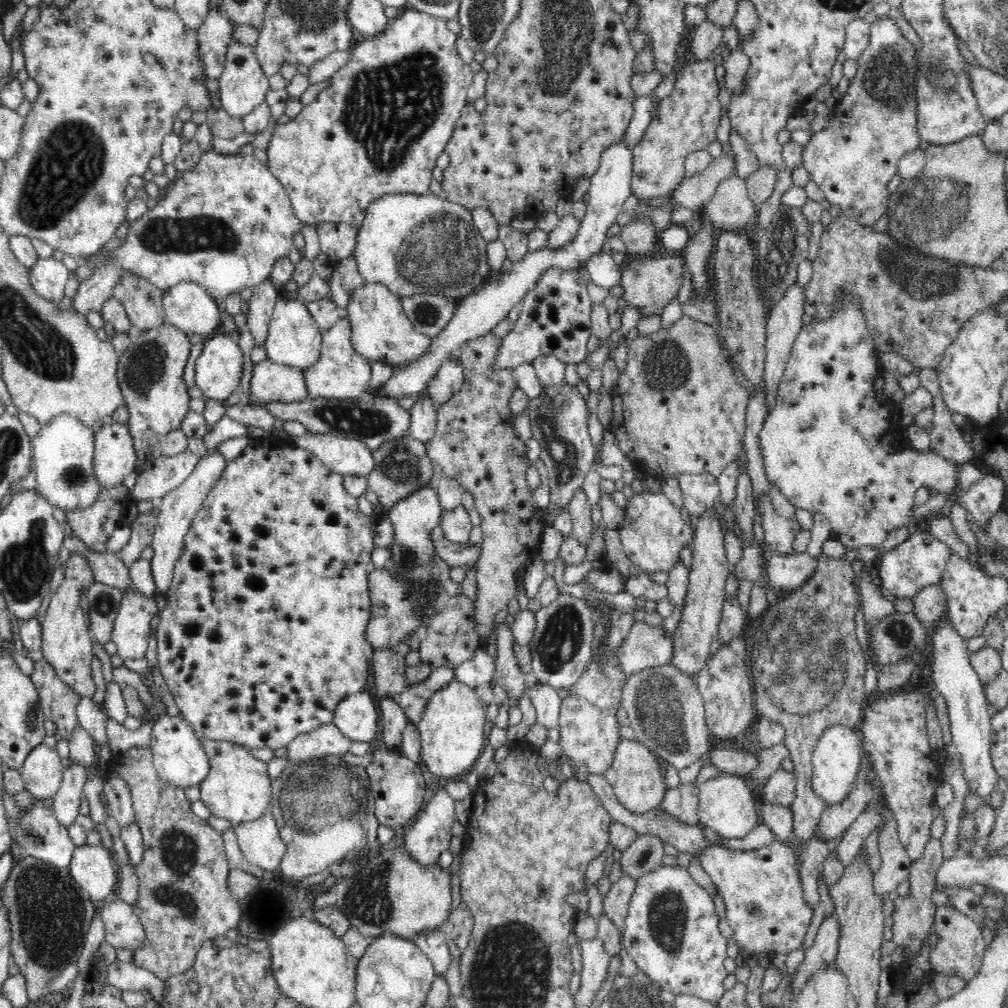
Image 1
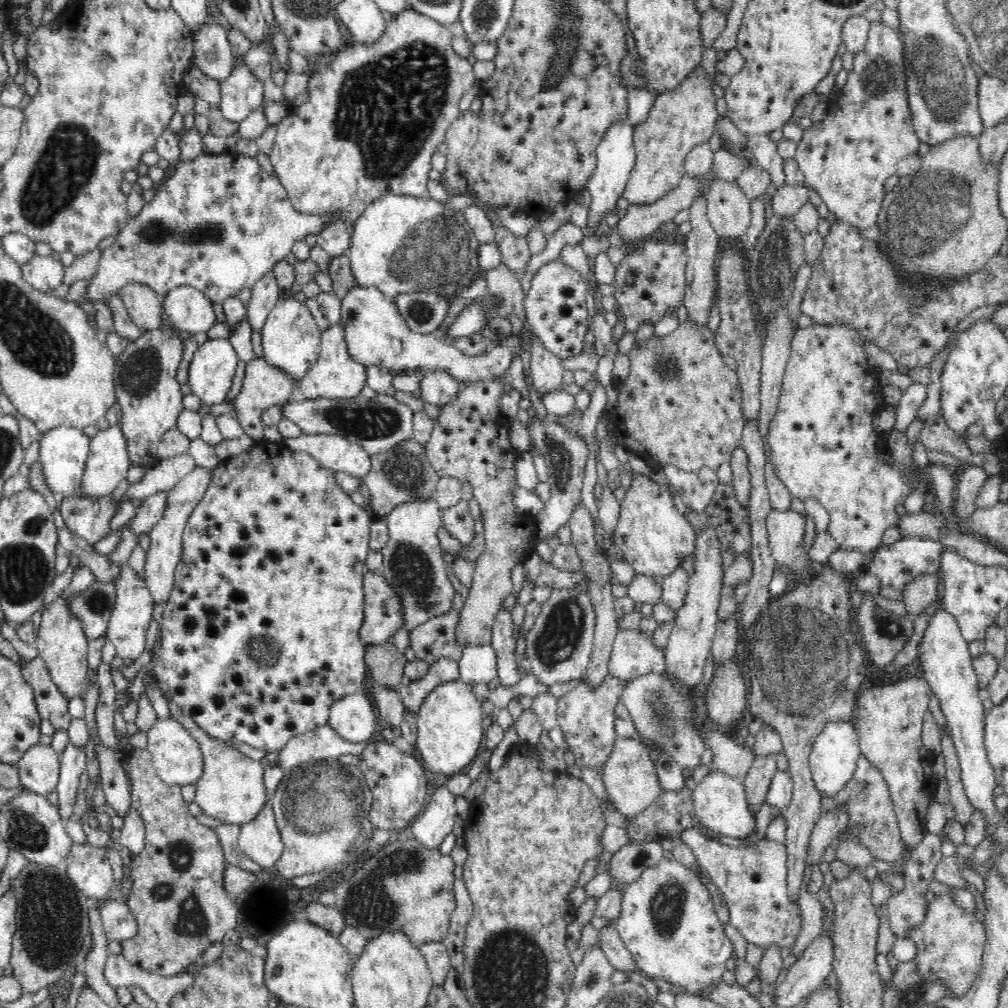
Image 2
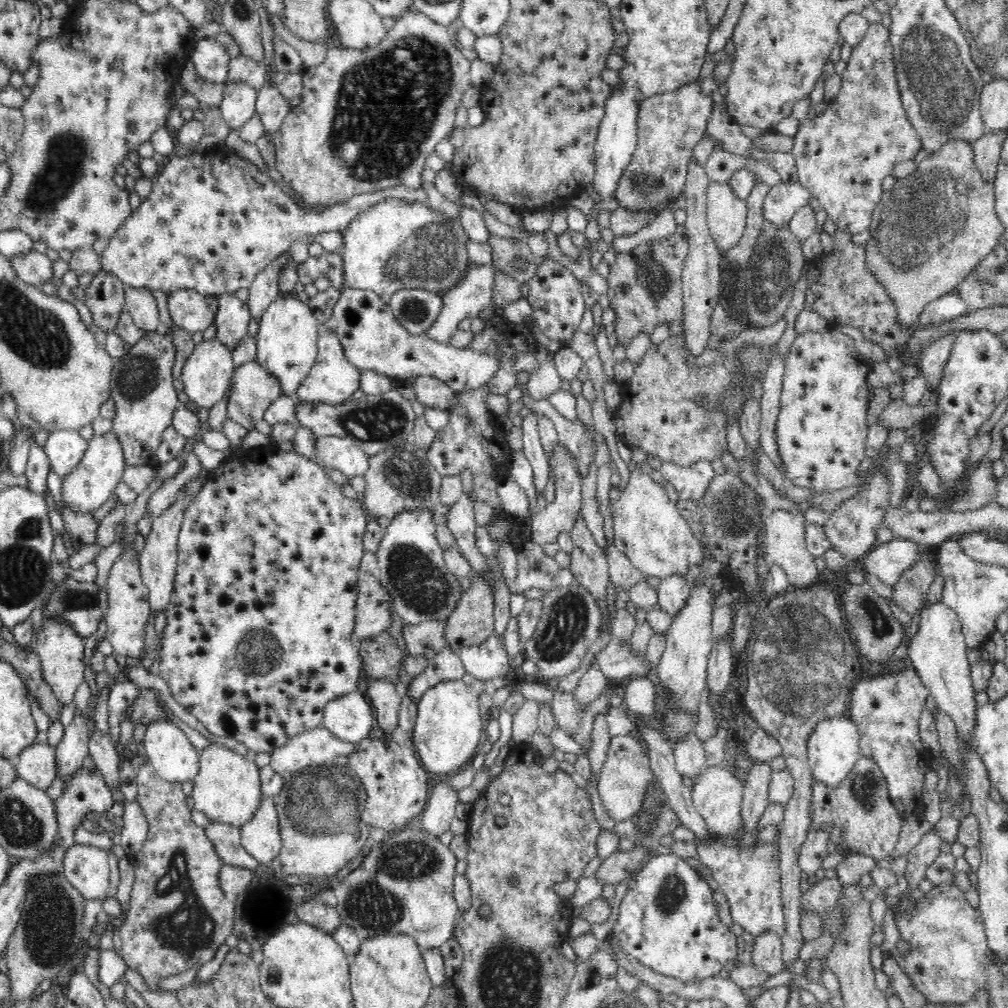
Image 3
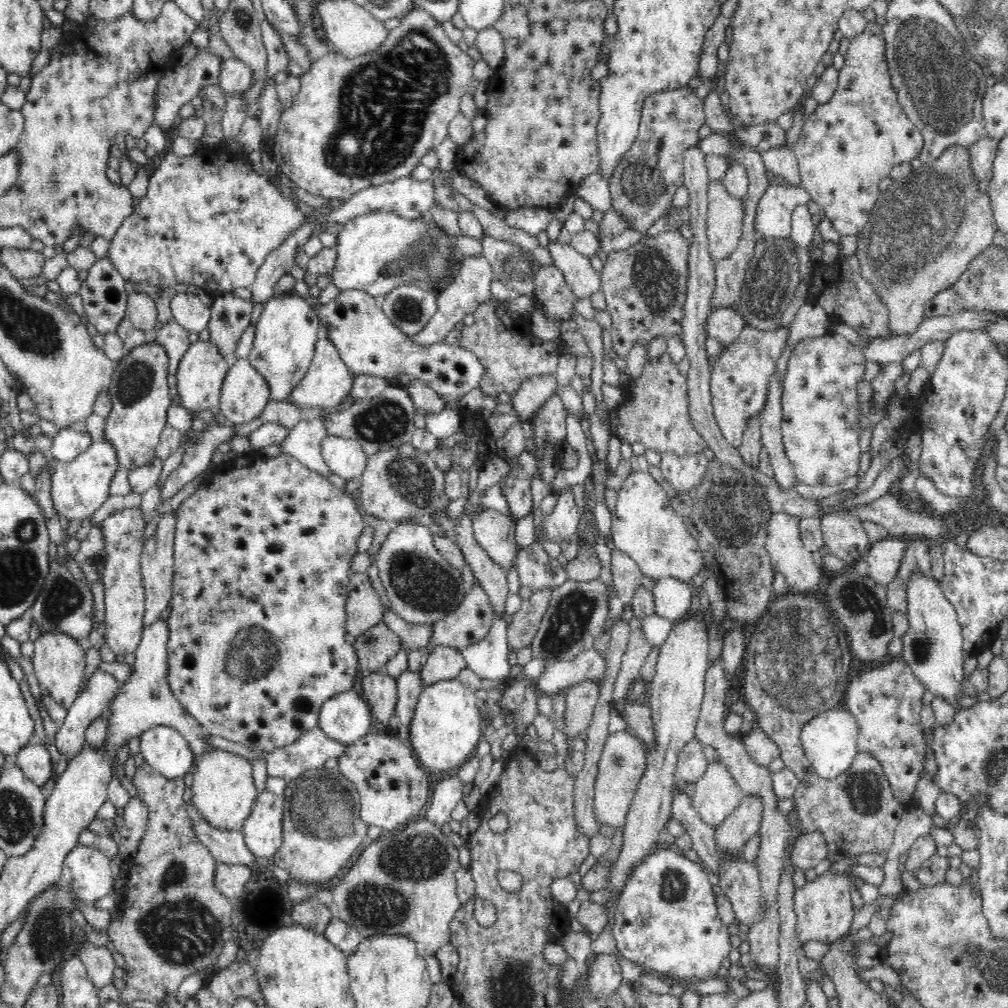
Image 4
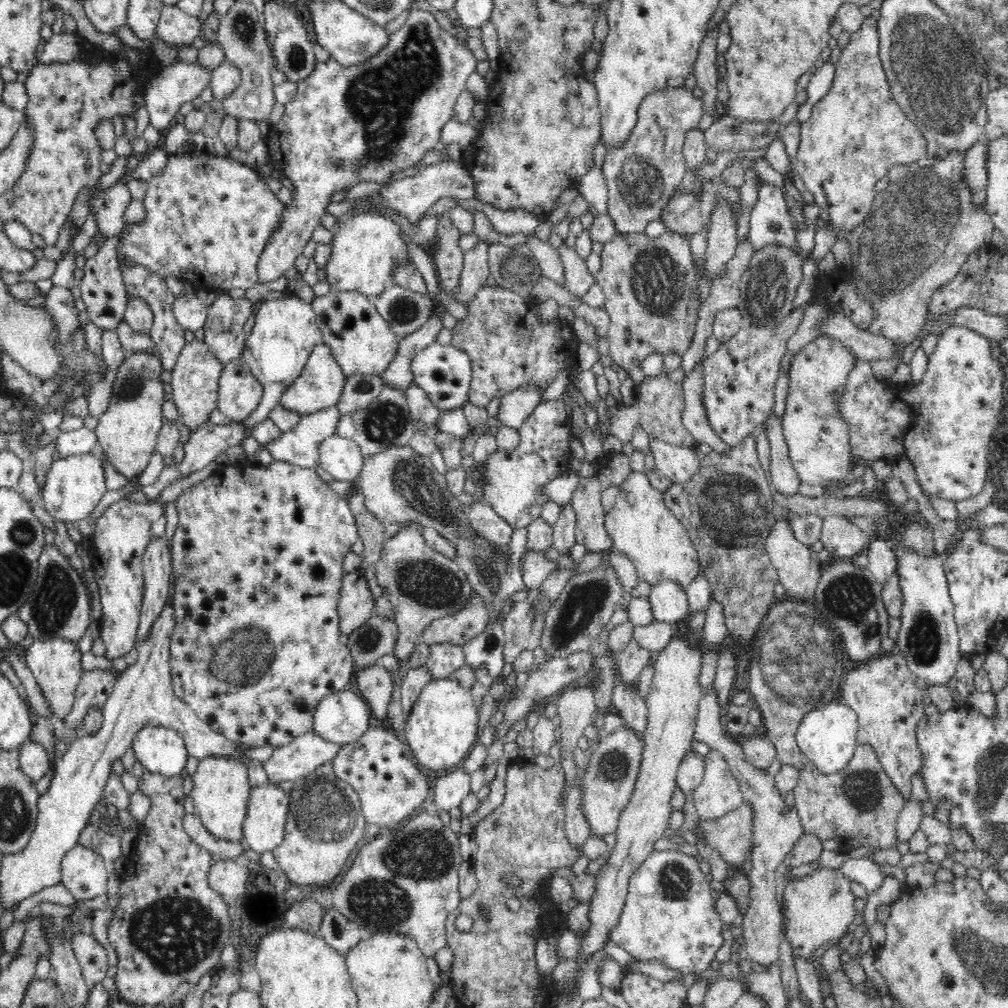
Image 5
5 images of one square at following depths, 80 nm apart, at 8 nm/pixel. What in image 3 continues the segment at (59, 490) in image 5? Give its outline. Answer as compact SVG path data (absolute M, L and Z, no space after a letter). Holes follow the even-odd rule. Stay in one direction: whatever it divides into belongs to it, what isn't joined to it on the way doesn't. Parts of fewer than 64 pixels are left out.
M108 431L105 434L94 435L87 442L87 449L81 462L73 468L70 475L62 479L61 500L64 506L69 506L73 511L85 512L95 511L114 493L118 482L123 480L126 462L122 445L116 438L116 433Z

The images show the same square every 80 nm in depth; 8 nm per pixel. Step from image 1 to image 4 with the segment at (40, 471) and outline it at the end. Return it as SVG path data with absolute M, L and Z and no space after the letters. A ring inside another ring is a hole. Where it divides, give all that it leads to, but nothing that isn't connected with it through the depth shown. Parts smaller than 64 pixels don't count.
M70 428L58 429L51 439L52 446L48 455L58 463L68 463L76 459L79 454L88 450L93 441L88 432L76 432Z

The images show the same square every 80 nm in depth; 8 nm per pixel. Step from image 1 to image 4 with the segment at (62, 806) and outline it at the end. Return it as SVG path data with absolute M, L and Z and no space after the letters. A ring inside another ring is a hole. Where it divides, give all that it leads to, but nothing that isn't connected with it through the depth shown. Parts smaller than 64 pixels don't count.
M102 669L96 670L88 679L85 689L69 706L65 721L55 736L55 745L66 758L86 743L86 728L94 718L101 716L108 701L115 696L119 684L116 677Z

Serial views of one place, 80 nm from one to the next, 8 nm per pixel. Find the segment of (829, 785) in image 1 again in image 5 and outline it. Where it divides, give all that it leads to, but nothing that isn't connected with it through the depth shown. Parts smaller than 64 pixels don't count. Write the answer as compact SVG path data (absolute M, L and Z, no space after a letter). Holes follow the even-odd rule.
M840 698L830 699L821 706L806 711L796 730L796 742L810 762L825 775L840 772L850 760L857 746L859 722L857 714Z

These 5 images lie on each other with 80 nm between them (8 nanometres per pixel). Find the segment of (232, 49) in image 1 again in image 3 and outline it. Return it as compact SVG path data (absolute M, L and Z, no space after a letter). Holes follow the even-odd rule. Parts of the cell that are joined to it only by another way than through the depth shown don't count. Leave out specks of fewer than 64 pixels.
M244 82L224 83L224 85L223 99L218 107L221 109L223 120L230 129L238 130L256 113L258 89Z

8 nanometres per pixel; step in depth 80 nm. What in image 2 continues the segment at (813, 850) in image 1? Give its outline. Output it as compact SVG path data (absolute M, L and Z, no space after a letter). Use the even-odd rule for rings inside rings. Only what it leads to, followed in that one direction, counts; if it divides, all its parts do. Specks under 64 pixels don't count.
M802 886L797 902L800 907L800 915L802 915L802 924L800 924L797 942L791 948L791 954L796 959L803 955L806 948L818 938L824 926L823 907L817 894L809 892Z

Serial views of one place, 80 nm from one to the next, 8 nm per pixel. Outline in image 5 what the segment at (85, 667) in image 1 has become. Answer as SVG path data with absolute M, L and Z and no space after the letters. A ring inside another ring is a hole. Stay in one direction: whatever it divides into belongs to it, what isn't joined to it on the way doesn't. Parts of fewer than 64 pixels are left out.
M60 637L51 638L48 641L34 640L24 653L25 663L41 687L44 697L52 706L53 717L62 722L71 712L78 680L80 680L80 674L84 671L80 664L81 654L77 643L66 641Z

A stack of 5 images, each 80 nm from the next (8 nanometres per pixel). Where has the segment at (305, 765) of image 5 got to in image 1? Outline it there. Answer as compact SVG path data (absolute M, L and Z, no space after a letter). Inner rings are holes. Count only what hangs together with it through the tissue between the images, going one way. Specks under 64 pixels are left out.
M333 723L299 734L287 746L289 763L309 761L322 757L342 756L350 752L364 756L372 752L369 742L356 742L346 738Z

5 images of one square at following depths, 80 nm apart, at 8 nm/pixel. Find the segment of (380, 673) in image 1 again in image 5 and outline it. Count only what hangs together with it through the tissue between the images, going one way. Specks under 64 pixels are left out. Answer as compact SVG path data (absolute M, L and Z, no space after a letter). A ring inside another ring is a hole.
M372 615L366 624L349 634L346 645L354 657L354 664L360 669L379 664L382 656L392 654L397 634L396 622Z

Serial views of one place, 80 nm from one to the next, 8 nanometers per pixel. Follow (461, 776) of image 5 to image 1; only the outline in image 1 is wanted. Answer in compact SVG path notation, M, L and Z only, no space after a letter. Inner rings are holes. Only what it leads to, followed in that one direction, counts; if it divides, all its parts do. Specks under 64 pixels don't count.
M444 788L436 790L430 802L424 806L424 810L415 816L414 820L407 826L404 833L404 849L414 861L422 864L422 867L432 867L438 862L442 852L447 850L450 840L453 838L452 826L457 821L455 813L455 800L445 791Z

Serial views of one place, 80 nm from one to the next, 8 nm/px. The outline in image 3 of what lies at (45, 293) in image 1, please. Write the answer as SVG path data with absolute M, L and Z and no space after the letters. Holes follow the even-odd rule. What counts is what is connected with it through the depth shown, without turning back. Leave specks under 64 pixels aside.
M32 250L28 254L16 254L9 259L16 275L25 283L32 285L43 285L50 282L54 277L52 271L52 260L39 251Z

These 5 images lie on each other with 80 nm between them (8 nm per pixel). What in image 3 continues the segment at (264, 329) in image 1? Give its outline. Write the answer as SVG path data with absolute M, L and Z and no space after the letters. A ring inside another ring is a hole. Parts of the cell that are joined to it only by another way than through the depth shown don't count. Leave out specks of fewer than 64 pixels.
M288 250L288 252L280 254L278 258L274 258L268 266L265 266L264 270L258 272L249 286L247 305L254 320L260 321L260 316L264 314L268 306L279 298L279 277L282 270L286 268L290 256L291 254Z

